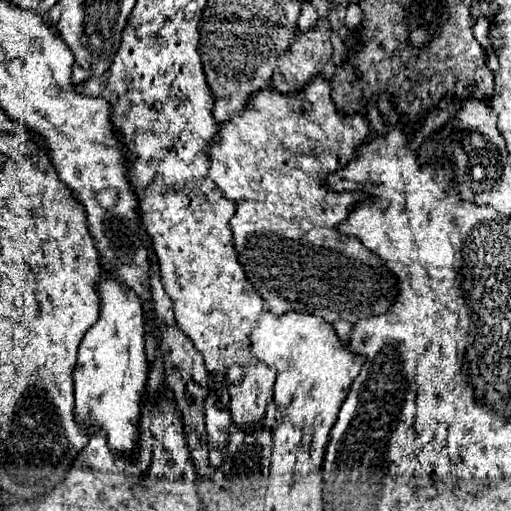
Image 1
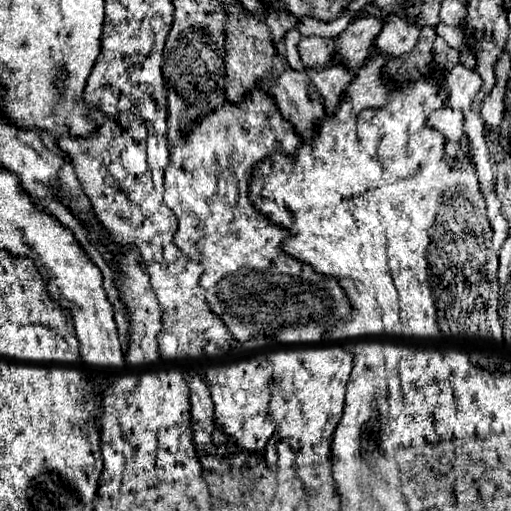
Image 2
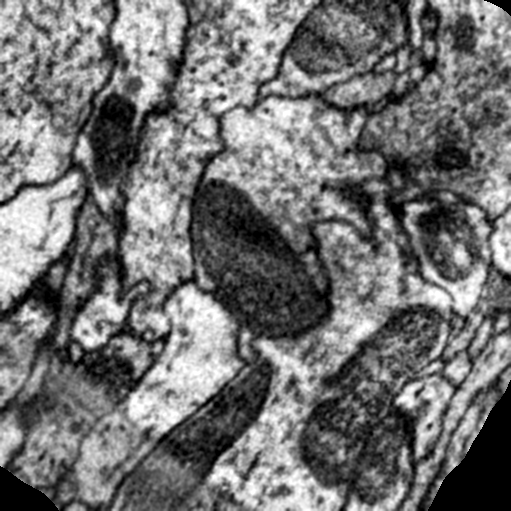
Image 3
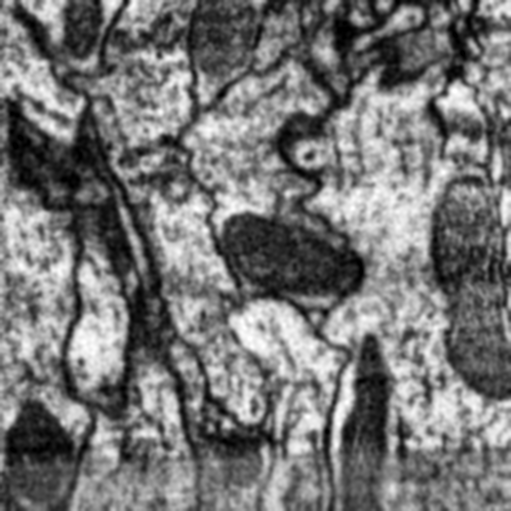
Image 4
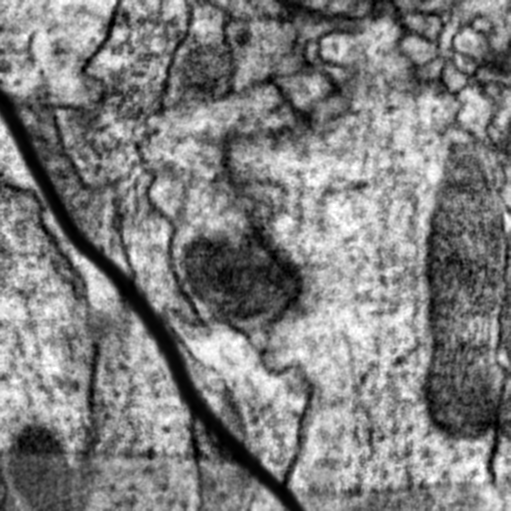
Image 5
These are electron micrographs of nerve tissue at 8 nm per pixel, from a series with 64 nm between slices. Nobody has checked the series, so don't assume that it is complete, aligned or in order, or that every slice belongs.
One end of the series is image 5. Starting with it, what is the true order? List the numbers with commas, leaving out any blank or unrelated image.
5, 2, 4, 1, 3

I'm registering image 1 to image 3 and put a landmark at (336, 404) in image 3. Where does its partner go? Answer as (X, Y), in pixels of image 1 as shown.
(478, 341)

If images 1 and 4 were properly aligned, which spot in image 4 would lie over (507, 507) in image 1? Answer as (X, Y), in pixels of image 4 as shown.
(505, 480)

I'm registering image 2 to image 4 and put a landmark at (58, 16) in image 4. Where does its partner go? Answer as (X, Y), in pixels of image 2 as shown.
(35, 79)

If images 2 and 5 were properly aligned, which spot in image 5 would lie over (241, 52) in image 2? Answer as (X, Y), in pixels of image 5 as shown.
(257, 58)

